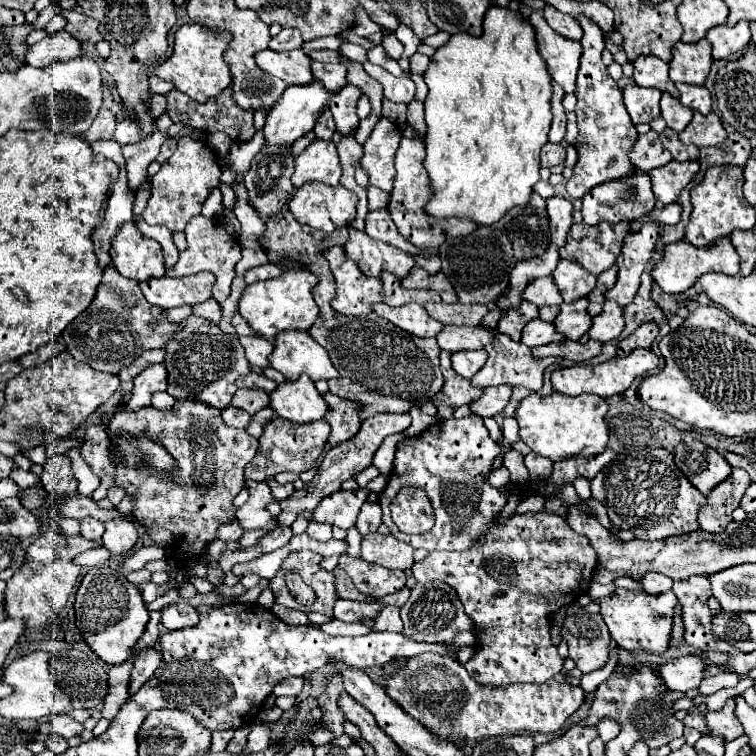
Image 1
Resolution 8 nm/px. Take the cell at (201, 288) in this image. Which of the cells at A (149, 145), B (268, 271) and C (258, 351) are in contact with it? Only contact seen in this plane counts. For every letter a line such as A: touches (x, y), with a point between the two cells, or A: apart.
A: apart
B: apart
C: apart

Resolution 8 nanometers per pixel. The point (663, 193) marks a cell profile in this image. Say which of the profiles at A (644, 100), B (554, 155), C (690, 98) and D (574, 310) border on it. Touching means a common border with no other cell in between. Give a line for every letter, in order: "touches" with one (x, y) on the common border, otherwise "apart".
A: apart
B: apart
C: apart
D: apart

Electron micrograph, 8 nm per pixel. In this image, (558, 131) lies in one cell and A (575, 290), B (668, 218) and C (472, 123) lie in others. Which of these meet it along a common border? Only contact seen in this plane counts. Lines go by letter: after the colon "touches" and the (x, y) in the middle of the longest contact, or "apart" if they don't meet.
A: apart
B: apart
C: touches (551, 111)

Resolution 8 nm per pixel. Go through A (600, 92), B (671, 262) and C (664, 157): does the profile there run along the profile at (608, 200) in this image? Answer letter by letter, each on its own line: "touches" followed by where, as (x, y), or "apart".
A: touches (604, 182)
B: apart
C: touches (641, 169)

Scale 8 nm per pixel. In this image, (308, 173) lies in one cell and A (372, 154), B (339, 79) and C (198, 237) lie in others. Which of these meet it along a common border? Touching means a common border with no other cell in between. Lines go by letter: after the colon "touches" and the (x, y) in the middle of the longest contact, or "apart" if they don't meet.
A: apart
B: apart
C: apart

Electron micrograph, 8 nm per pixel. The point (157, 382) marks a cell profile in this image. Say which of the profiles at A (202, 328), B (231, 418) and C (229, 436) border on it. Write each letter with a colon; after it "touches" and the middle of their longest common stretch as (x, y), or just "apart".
A: touches (167, 375)
B: apart
C: touches (137, 409)

